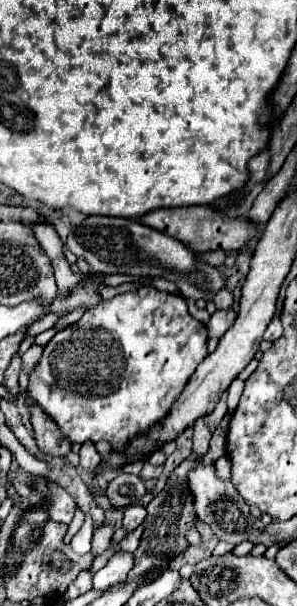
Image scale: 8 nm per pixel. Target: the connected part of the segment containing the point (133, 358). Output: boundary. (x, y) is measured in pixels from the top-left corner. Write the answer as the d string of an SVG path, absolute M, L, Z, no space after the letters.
M140 288L118 294L86 312L74 326L52 336L52 340L44 346L38 364L28 374L26 408L32 410L38 406L58 424L64 438L72 444L96 444L104 440L116 452L122 452L130 440L152 430L162 422L162 418L166 418L196 366L208 356L206 340L206 326L188 312L188 304L182 296L160 292L156 288Z

